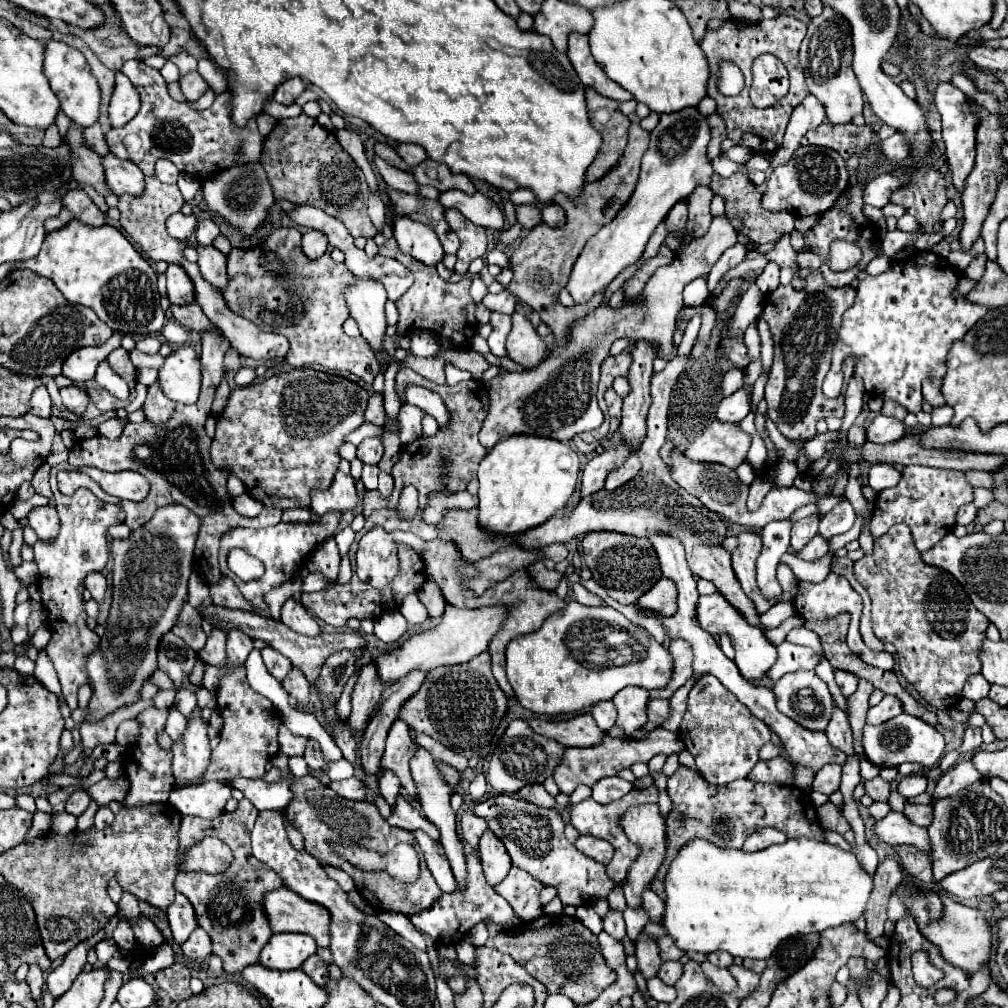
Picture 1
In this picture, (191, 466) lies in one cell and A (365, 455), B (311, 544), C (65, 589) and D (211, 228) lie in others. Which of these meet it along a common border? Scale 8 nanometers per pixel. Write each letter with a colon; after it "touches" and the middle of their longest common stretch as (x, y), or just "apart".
A: apart
B: touches (233, 528)
C: touches (118, 506)
D: apart

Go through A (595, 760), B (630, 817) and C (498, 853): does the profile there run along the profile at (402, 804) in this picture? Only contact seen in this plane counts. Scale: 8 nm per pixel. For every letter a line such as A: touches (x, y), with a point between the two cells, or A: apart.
A: apart
B: apart
C: apart

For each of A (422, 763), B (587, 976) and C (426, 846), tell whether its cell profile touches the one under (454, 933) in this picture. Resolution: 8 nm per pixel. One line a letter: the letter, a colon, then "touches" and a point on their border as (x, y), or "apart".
A: touches (466, 873)
B: touches (511, 926)
C: touches (451, 892)

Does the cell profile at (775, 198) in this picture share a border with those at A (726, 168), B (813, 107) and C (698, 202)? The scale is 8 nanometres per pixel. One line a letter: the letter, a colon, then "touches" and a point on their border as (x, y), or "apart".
A: apart
B: touches (788, 159)
C: apart

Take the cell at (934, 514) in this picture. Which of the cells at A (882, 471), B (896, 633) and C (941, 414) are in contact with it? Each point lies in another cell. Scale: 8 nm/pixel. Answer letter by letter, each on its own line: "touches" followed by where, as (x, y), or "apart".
A: touches (893, 486)
B: touches (909, 529)
C: apart

